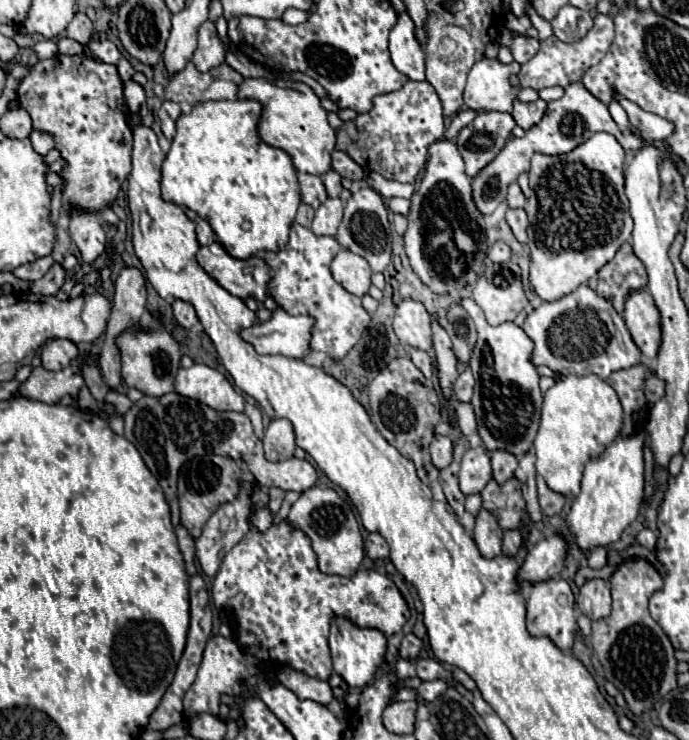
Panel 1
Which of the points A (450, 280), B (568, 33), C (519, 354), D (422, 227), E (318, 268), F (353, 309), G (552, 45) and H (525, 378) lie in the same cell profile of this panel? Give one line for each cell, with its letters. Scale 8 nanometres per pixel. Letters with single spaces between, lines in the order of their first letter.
A D
B
C H
E F
G

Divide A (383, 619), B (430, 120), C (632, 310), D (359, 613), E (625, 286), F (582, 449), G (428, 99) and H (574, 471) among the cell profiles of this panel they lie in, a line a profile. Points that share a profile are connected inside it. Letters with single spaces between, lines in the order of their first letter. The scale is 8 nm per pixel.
A D
B G
C
E
F H

